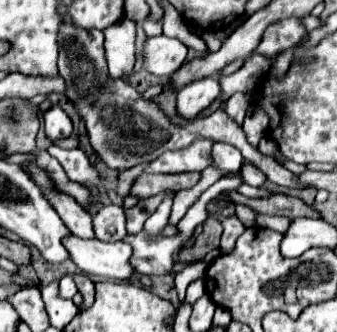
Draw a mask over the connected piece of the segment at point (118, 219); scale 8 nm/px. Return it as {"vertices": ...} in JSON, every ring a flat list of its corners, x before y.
{"vertices":[[110,204,104,206,96,216,94,216,94,232,98,240,106,242,116,242,126,236,126,212,122,206]]}

